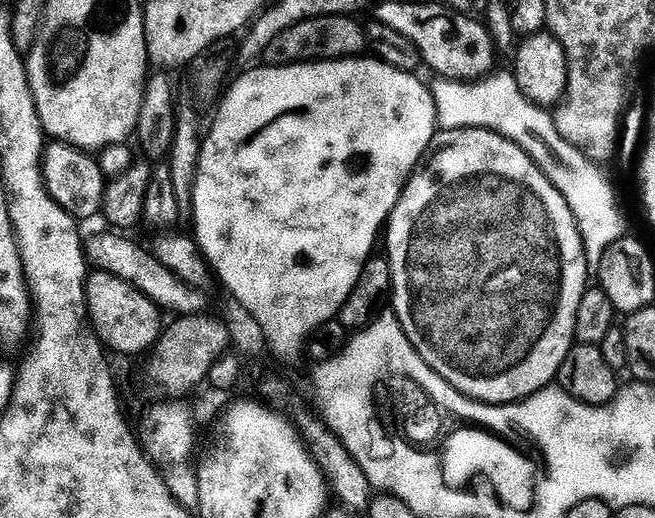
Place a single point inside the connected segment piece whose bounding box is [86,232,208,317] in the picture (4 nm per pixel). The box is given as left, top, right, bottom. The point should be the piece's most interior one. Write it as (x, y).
(138, 267)

